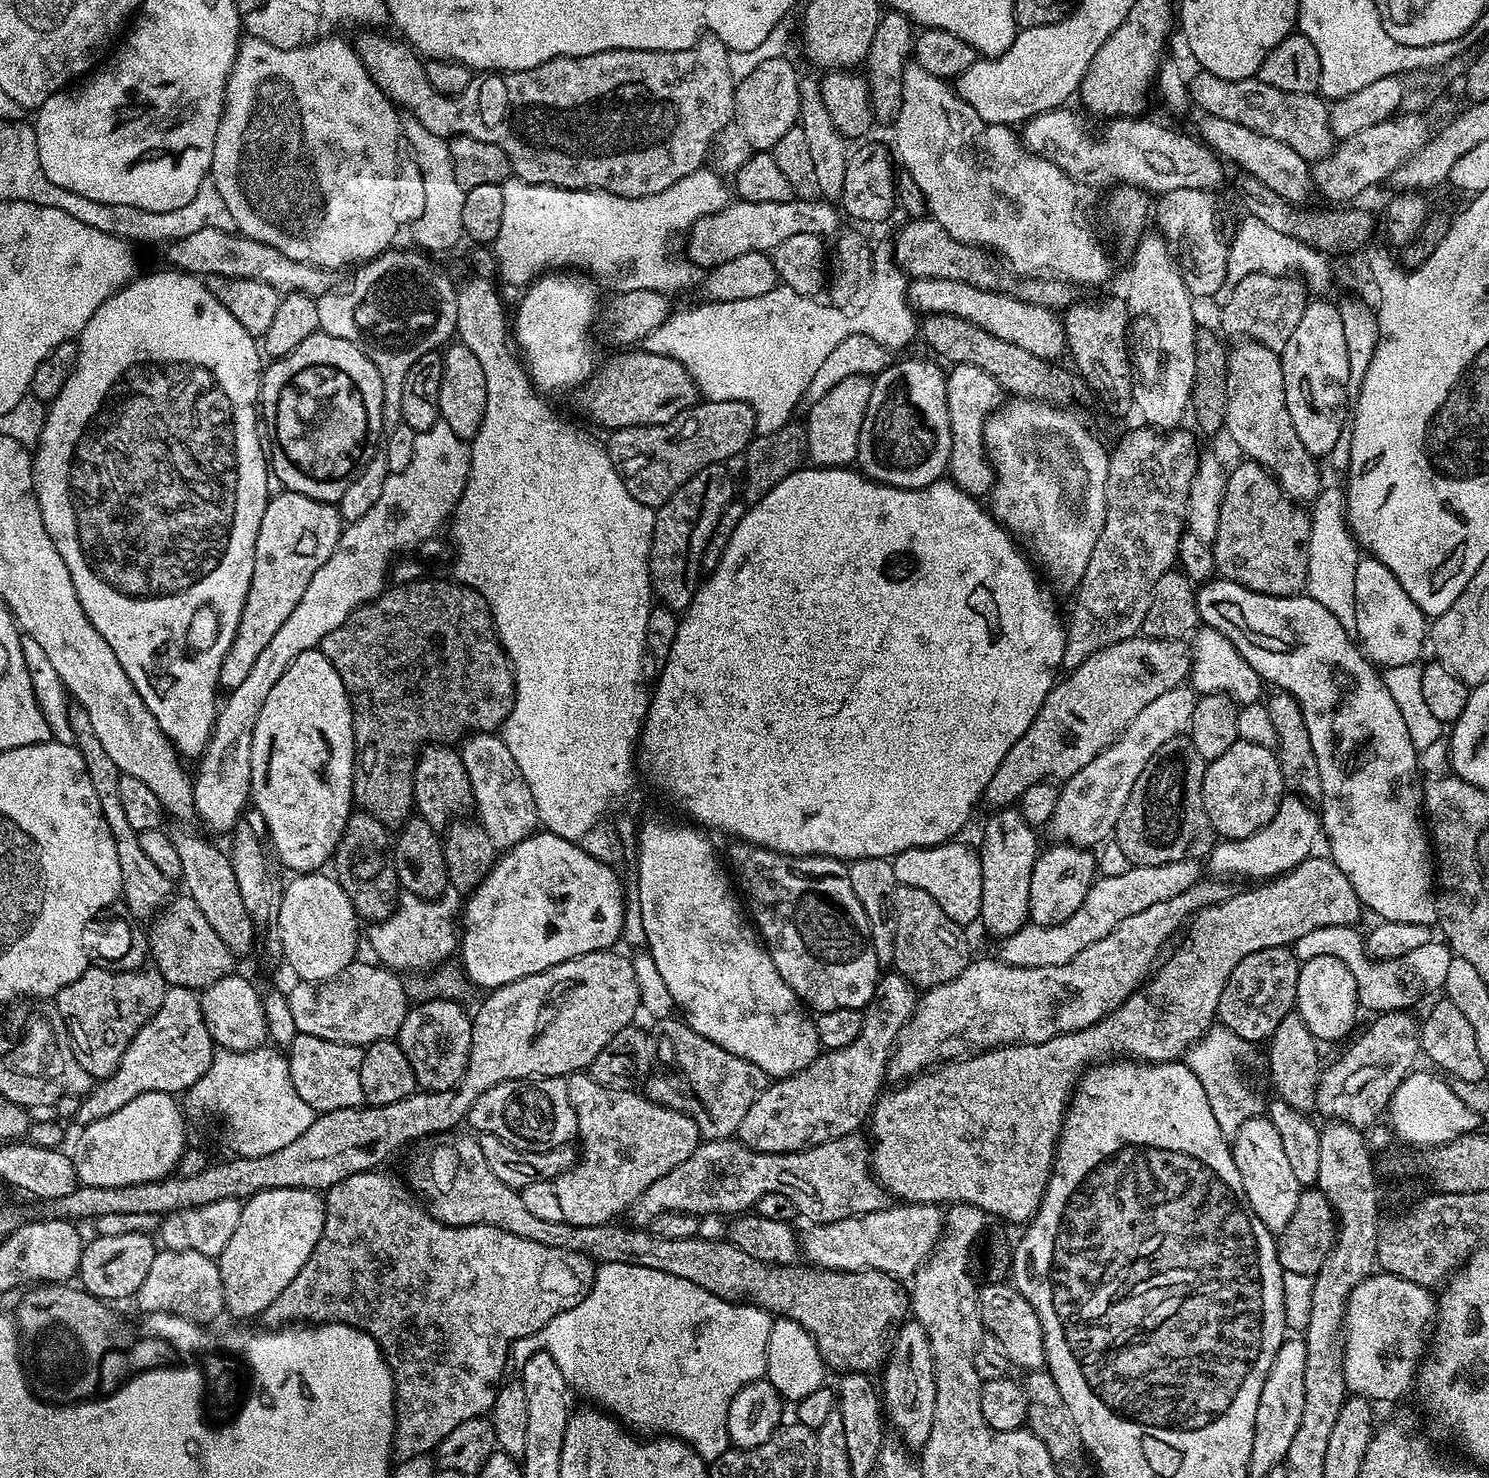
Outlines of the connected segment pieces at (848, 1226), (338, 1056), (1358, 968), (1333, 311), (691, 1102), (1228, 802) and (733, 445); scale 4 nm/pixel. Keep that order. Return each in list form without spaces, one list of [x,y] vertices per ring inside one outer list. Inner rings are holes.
[[[900,1202],[897,1208],[885,1206],[877,1212],[861,1216],[847,1216],[838,1222],[812,1224],[809,1232],[802,1236],[802,1254],[809,1265],[818,1268],[836,1268],[840,1272],[885,1272],[888,1276],[911,1278],[936,1249],[940,1235],[944,1233],[945,1213],[934,1204],[909,1204]]]
[[[297,1034],[287,1045],[286,1055],[298,1098],[302,1098],[302,1102],[316,1113],[359,1108],[365,1103],[362,1094],[363,1047],[326,1042],[326,1038],[314,1038],[310,1034]]]
[[[1318,926],[1318,930],[1310,930],[1304,937],[1298,938],[1291,945],[1292,953],[1297,960],[1303,962],[1310,958],[1338,958],[1343,962],[1346,970],[1354,974],[1354,982],[1358,990],[1361,1009],[1369,1008],[1372,1014],[1385,1012],[1402,1012],[1415,1009],[1419,1000],[1427,998],[1431,992],[1439,993],[1446,982],[1446,973],[1450,970],[1450,962],[1454,953],[1443,939],[1433,938],[1426,942],[1426,946],[1417,946],[1410,950],[1410,954],[1402,954],[1398,958],[1376,961],[1367,952],[1365,937],[1359,927],[1346,926]]]
[[[1309,299],[1298,326],[1279,355],[1285,375],[1286,410],[1290,412],[1290,422],[1294,422],[1294,431],[1312,456],[1328,458],[1346,428],[1346,417],[1350,412],[1347,392],[1350,365],[1337,305],[1332,300]]]
[[[683,1019],[661,1020],[655,1027],[657,1036],[654,1036],[654,1043],[658,1049],[659,1063],[668,1064],[673,1082],[684,1088],[688,1095],[683,1107],[698,1126],[701,1137],[704,1140],[735,1137],[738,1126],[742,1126],[742,1118],[746,1118],[746,1110],[750,1110],[758,1091],[758,1084],[752,1081],[752,1065],[730,1054],[722,1046],[710,1042],[685,1024]]]
[[[1242,739],[1230,746],[1220,758],[1207,761],[1202,782],[1202,798],[1206,806],[1206,814],[1212,823],[1213,833],[1225,840],[1244,839],[1262,826],[1266,826],[1279,808],[1285,795],[1284,779],[1280,773],[1280,764],[1276,761],[1276,753],[1266,746],[1252,745]]]
[[[704,400],[665,424],[615,429],[606,440],[606,447],[626,490],[630,490],[635,500],[655,510],[698,470],[741,455],[756,435],[756,412],[748,404],[737,400]]]

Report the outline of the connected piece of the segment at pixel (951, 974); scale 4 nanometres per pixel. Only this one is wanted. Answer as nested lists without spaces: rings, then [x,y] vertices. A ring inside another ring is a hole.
[[[897,884],[892,905],[896,911],[892,964],[895,971],[905,976],[909,984],[927,990],[958,978],[958,974],[966,970],[970,959],[968,932],[951,921],[930,894],[917,886]]]

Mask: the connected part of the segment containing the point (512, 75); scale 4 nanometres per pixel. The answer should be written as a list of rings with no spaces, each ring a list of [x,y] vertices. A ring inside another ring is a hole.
[[[368,30],[354,40],[356,53],[360,55],[360,61],[366,66],[370,78],[388,96],[393,104],[408,111],[411,119],[422,122],[430,134],[438,134],[445,138],[454,136],[469,136],[478,138],[482,142],[494,142],[494,146],[502,146],[506,150],[506,158],[510,158],[512,176],[517,180],[525,180],[531,184],[553,184],[559,188],[601,188],[610,194],[618,194],[622,198],[642,198],[650,194],[658,194],[678,178],[686,178],[686,174],[694,174],[694,170],[705,167],[706,157],[712,151],[712,143],[717,134],[733,123],[736,110],[736,84],[730,74],[730,62],[728,61],[729,48],[722,43],[717,36],[705,34],[694,42],[686,50],[606,50],[598,54],[586,54],[585,56],[559,56],[550,62],[538,65],[537,68],[522,70],[521,72],[506,72],[503,74],[480,74],[462,90],[460,96],[443,96],[430,86],[430,78],[426,78],[424,64],[418,59],[417,53],[407,43],[399,39],[391,40],[388,36],[379,36],[376,30]]]

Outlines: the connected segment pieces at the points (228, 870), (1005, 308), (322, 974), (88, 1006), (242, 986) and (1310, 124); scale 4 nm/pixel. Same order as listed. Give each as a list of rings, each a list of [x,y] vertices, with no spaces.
[[[172,832],[171,839],[174,850],[178,850],[178,862],[182,862],[179,879],[184,880],[187,895],[206,914],[206,922],[214,926],[218,938],[226,942],[233,957],[240,958],[252,948],[252,943],[257,943],[257,925],[252,923],[250,914],[246,914],[246,906],[242,906],[242,894],[238,894],[238,882],[234,878],[232,861],[229,853],[220,848],[215,848],[208,841],[192,832]]]
[[[922,278],[909,283],[906,299],[917,313],[927,315],[954,315],[972,322],[989,334],[1002,338],[1011,345],[1020,346],[1027,353],[1042,360],[1056,362],[1066,352],[1063,319],[1053,309],[1022,302],[1003,290],[991,292],[966,282],[954,282],[950,278]]]
[[[296,874],[284,888],[284,893],[278,896],[278,907],[274,919],[279,928],[282,945],[285,951],[284,959],[287,967],[297,972],[304,982],[327,982],[341,976],[357,959],[356,956],[356,924],[358,917],[350,898],[342,890],[342,886],[331,875]]]
[[[90,966],[81,976],[74,978],[57,992],[54,997],[54,1003],[58,1014],[68,1025],[68,1036],[72,1039],[72,1050],[75,1052],[78,1062],[89,1072],[97,1081],[105,1080],[110,1074],[116,1072],[116,1067],[122,1062],[122,1056],[126,1054],[126,1046],[146,1026],[146,1022],[155,1016],[158,1006],[162,1006],[162,998],[166,991],[164,980],[159,972],[155,970],[115,970],[111,972],[111,967],[100,966],[96,968]]]
[[[233,974],[224,976],[218,982],[214,982],[209,988],[199,993],[202,1014],[206,1018],[206,1026],[212,1035],[213,1045],[225,1048],[231,1052],[253,1052],[256,1048],[265,1047],[268,1040],[268,1027],[266,1026],[266,1014],[264,1013],[264,1001],[261,993],[256,993],[256,988],[244,976]]]
[[[1203,70],[1191,77],[1190,87],[1191,103],[1200,107],[1201,113],[1250,126],[1250,130],[1266,134],[1266,138],[1278,138],[1278,142],[1286,142],[1290,150],[1298,150],[1303,160],[1321,160],[1334,147],[1334,137],[1328,121],[1329,105],[1319,95],[1278,90],[1259,78],[1223,80]]]

